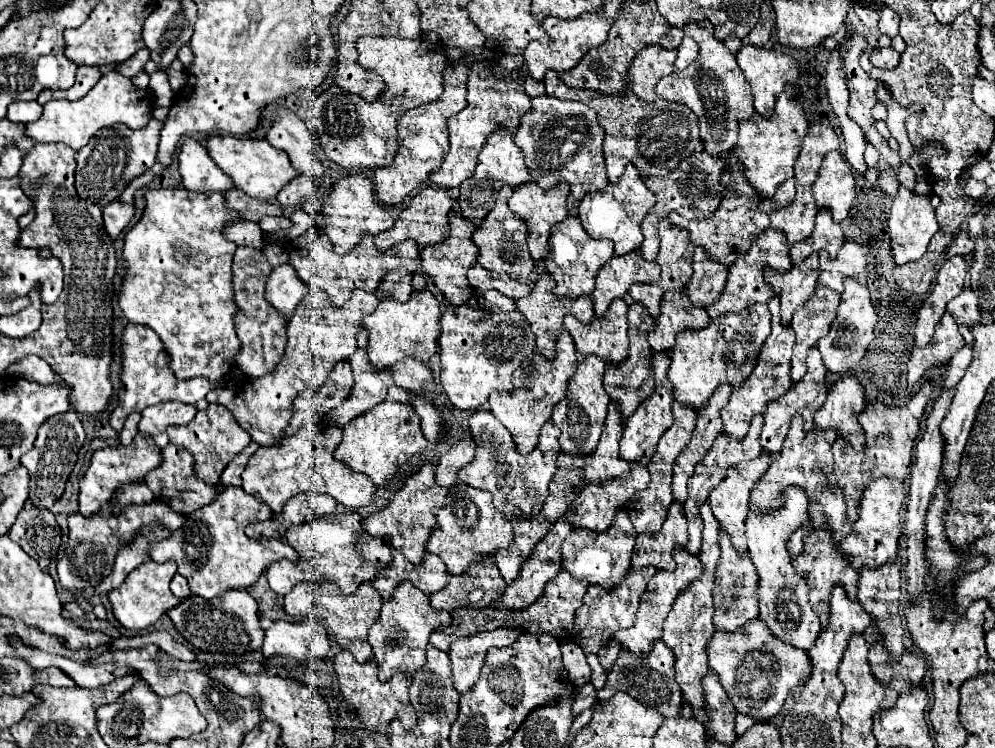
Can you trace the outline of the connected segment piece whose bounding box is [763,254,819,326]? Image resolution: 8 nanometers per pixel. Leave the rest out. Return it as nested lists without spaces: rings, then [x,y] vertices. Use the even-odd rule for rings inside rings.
[[[817,254],[807,256],[801,264],[793,266],[789,272],[779,274],[773,268],[765,268],[765,282],[773,286],[773,292],[781,296],[781,322],[787,326],[795,308],[805,304],[815,294],[815,284],[819,276]]]

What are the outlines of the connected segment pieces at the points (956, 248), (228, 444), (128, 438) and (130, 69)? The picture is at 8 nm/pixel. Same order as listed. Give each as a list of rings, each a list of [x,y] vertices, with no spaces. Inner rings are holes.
[[[959,232],[957,238],[951,242],[951,246],[947,248],[947,258],[957,256],[957,254],[971,254],[973,248],[975,248],[975,244],[969,238],[969,232]]]
[[[209,404],[207,410],[197,412],[197,416],[187,426],[169,426],[167,436],[171,444],[187,448],[195,458],[195,476],[205,484],[221,482],[223,468],[251,442],[249,432],[245,432],[235,416],[221,404]]]
[[[133,412],[133,414],[129,414],[127,416],[127,420],[125,420],[125,428],[121,430],[121,434],[119,434],[119,441],[122,445],[129,445],[133,442],[133,438],[135,434],[137,434],[137,426],[139,426],[139,420],[141,420],[141,414],[139,412]],[[129,416],[137,416],[137,418],[129,418]]]
[[[141,48],[139,52],[135,52],[129,60],[125,60],[125,62],[121,62],[121,64],[117,64],[115,66],[115,70],[119,72],[119,74],[123,74],[123,76],[127,76],[127,78],[133,78],[133,76],[137,76],[139,72],[143,72],[145,70],[145,64],[147,64],[147,60],[149,60],[149,48]]]

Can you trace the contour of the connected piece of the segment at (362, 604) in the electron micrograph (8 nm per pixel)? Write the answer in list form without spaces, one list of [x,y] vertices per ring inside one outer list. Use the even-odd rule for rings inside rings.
[[[301,582],[293,586],[293,590],[285,596],[285,612],[291,616],[313,616],[327,624],[329,634],[337,640],[337,644],[349,650],[357,662],[365,662],[371,658],[371,648],[367,642],[367,630],[377,618],[377,608],[381,608],[381,596],[373,588],[371,582],[363,582],[357,586],[353,594],[343,594],[333,582]]]

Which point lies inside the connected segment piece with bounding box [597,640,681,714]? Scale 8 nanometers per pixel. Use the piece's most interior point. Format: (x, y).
(650, 678)

